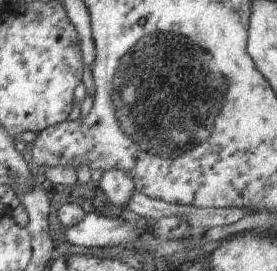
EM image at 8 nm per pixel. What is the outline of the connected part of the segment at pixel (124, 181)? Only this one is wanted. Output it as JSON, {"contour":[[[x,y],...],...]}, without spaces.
{"contour":[[[121,169],[103,171],[99,186],[117,212],[127,215],[127,201],[136,192],[136,186],[129,174]]]}

